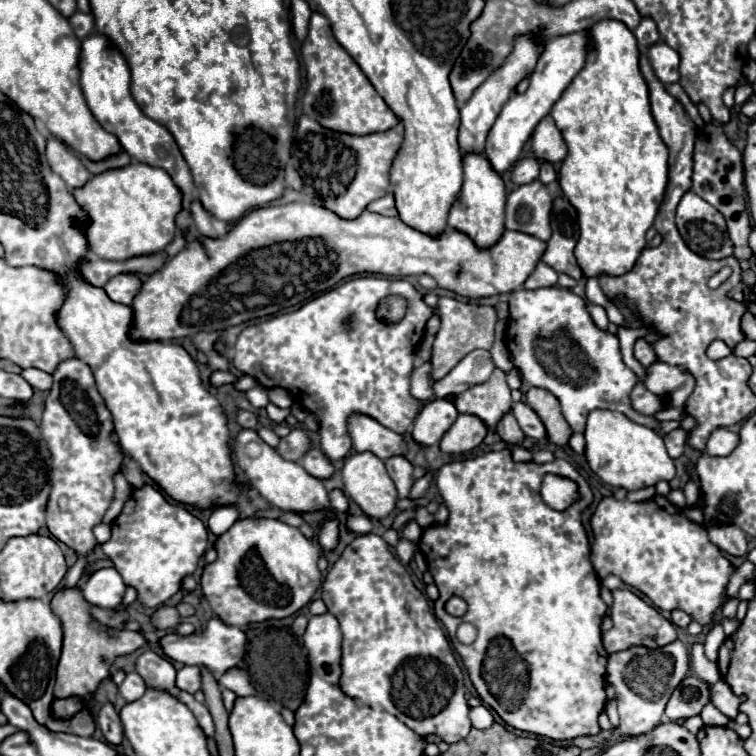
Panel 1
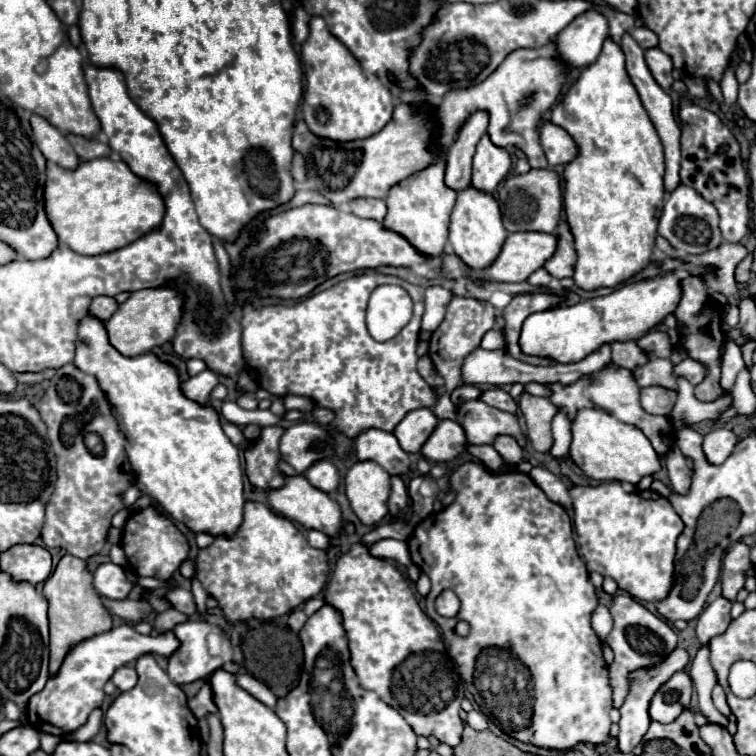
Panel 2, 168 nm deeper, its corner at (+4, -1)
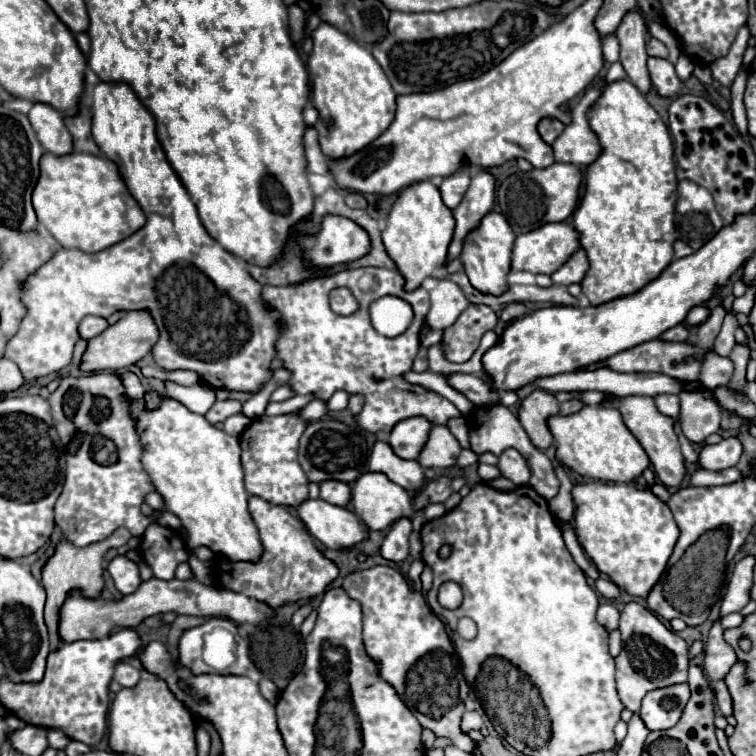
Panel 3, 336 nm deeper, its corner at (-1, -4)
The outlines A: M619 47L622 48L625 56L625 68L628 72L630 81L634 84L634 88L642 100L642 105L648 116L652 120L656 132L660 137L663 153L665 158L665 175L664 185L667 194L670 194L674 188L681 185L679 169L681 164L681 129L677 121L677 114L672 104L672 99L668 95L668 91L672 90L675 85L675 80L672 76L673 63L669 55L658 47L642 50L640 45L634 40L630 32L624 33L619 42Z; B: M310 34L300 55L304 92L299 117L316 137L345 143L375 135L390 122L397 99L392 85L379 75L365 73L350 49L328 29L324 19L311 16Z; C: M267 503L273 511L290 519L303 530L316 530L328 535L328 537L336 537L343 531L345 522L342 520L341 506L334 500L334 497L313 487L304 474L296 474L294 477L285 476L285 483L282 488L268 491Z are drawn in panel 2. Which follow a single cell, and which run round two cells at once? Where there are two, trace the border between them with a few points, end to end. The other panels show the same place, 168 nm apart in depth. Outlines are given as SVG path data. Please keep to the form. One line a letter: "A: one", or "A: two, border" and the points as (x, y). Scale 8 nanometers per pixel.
A: two, border (645, 50), (645, 65), (651, 76), (667, 91)
B: one
C: one

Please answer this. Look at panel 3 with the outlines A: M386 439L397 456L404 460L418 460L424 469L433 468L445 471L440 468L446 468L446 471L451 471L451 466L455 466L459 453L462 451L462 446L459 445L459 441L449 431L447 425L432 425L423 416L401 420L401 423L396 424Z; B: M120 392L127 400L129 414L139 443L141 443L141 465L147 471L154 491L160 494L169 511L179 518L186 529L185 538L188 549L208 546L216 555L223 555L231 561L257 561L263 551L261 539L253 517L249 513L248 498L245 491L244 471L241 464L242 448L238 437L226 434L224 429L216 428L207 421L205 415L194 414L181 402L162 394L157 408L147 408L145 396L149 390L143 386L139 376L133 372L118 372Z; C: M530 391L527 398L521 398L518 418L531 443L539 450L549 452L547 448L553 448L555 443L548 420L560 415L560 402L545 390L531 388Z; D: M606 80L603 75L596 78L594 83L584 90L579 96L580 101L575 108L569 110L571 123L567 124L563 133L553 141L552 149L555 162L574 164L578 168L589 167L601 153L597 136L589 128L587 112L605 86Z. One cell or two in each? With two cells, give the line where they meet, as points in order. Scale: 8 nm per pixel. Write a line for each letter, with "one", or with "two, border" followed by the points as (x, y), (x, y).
A: two, border (432, 425), (428, 432), (428, 438), (416, 459)
B: one
C: one
D: one

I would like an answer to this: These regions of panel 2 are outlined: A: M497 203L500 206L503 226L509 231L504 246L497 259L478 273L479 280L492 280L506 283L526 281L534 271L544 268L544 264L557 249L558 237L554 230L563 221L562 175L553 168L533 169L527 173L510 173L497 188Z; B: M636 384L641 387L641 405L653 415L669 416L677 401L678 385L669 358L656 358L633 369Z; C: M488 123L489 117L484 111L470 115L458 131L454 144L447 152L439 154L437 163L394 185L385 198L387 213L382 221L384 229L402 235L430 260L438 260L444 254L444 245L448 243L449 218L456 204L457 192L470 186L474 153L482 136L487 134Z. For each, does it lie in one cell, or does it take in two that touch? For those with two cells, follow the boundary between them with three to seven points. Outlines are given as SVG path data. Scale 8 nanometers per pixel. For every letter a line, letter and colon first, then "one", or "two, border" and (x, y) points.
A: two, border (509, 232), (528, 230), (553, 232)
B: two, border (641, 388), (643, 386), (659, 385), (676, 391)
C: two, border (445, 152), (443, 182), (456, 192)

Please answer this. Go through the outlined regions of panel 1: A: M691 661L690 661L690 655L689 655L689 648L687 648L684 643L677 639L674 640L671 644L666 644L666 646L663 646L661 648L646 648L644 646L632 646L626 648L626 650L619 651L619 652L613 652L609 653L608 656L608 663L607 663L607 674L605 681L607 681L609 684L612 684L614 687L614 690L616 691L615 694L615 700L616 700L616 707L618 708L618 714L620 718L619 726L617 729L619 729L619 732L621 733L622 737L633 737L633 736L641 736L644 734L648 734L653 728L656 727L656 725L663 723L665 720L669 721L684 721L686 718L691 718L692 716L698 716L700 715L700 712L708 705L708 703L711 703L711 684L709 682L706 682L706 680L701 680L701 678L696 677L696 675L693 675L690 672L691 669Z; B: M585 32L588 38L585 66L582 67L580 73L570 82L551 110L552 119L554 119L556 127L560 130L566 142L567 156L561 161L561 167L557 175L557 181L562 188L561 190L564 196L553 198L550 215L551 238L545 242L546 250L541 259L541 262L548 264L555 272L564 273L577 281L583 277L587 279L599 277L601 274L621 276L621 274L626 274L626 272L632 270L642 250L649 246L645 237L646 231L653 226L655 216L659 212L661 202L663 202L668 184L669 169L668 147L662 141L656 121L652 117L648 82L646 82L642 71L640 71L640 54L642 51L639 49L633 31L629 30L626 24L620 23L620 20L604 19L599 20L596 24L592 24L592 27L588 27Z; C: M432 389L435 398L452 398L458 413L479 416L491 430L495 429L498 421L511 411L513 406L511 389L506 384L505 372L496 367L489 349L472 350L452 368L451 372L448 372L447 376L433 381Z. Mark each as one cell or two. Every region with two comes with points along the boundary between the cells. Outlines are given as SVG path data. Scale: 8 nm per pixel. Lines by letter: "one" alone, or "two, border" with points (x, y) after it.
A: two, border (691, 673), (675, 687), (668, 697), (664, 708), (665, 717)
B: two, border (564, 194), (564, 197), (577, 214), (579, 236), (573, 251), (584, 276)
C: two, border (495, 366), (486, 379), (468, 387), (452, 398)

